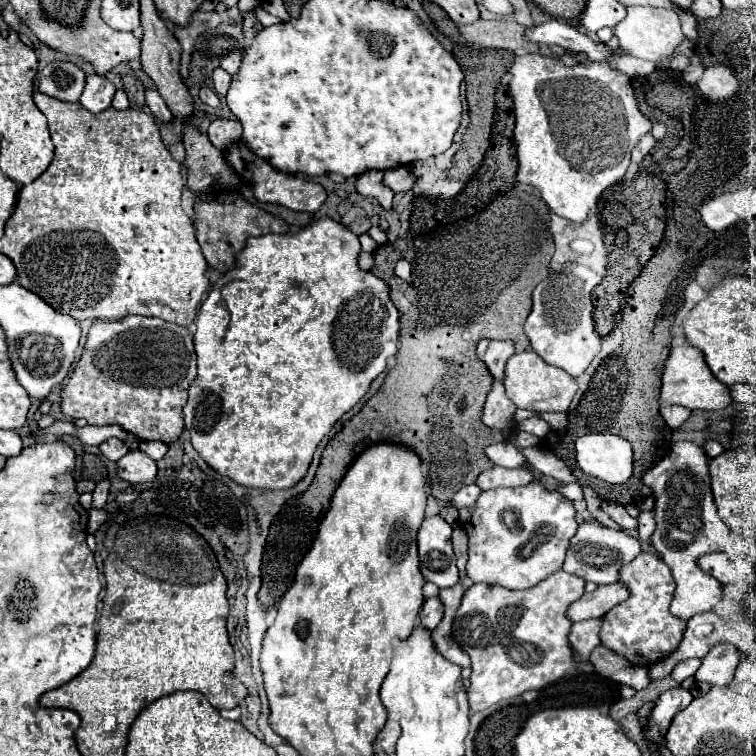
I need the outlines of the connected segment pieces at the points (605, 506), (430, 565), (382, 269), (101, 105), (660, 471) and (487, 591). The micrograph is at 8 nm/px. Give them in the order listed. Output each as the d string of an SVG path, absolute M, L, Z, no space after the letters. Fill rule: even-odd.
M604 501L604 503L602 503L602 511L608 513L610 519L616 521L622 529L636 529L636 527L638 527L638 521L632 519L632 517L626 513L626 509L624 509L622 503L616 503L616 501Z
M428 517L418 529L420 571L426 581L442 587L458 583L456 555L452 553L452 527L440 517Z
M512 189L512 191L504 193L504 195L500 195L500 197L494 199L482 213L476 213L476 215L470 217L470 219L462 219L462 221L458 221L458 223L446 225L444 231L438 229L438 231L432 231L432 233L422 235L422 237L398 239L398 241L394 241L394 243L384 245L382 249L378 247L378 249L372 253L372 255L374 255L374 267L372 267L370 271L372 271L376 277L384 279L384 281L388 283L388 287L390 287L390 299L392 299L392 303L400 309L400 329L402 329L402 331L400 331L400 349L398 349L398 353L396 353L396 363L394 363L394 367L386 373L386 381L382 383L380 391L362 407L362 411L360 411L358 415L354 415L350 421L346 421L344 427L342 427L342 431L326 445L326 451L324 451L324 455L322 455L320 467L318 467L318 471L316 471L316 477L314 477L312 485L308 487L308 491L302 493L302 495L298 495L298 497L294 497L292 501L288 501L288 503L284 505L284 509L274 517L274 521L272 521L272 525L270 525L270 535L268 535L268 541L266 541L266 549L264 549L264 555L262 555L262 567L260 567L260 573L262 573L262 587L260 587L260 589L262 589L262 591L260 591L260 595L258 595L258 601L260 601L262 607L270 609L272 605L276 605L276 603L282 599L282 595L288 591L288 587L292 585L296 567L300 565L300 561L304 559L304 555L306 555L308 549L312 547L312 541L316 539L316 533L318 533L320 519L322 519L322 515L324 515L324 513L328 511L328 507L330 507L332 493L334 493L336 487L340 485L340 481L342 481L344 473L348 471L350 463L352 463L352 461L358 457L358 453L362 453L366 447L376 445L376 443L396 443L396 445L408 445L408 447L412 447L412 449L420 455L422 463L428 467L428 487L430 487L430 493L432 493L438 501L446 501L446 503L452 499L452 495L454 495L458 489L462 489L464 485L472 485L472 483L476 481L476 477L478 477L482 471L486 471L486 469L492 467L492 463L488 461L484 449L486 449L488 445L492 445L492 443L504 441L504 433L502 433L502 431L496 431L496 429L488 429L488 427L480 421L486 395L488 395L488 391L492 389L492 377L488 375L488 367L476 357L476 345L478 345L480 339L512 339L512 341L522 341L524 347L528 345L528 339L526 339L526 335L524 335L524 331L522 331L522 325L524 325L524 321L526 321L526 317L528 317L528 313L530 313L530 309L532 309L532 291L534 291L534 287L550 273L550 271L548 271L548 263L544 263L544 261L550 261L550 259L552 259L552 253L554 253L554 241L552 241L552 235L550 235L550 211L548 211L548 207L546 207L540 199L536 199L534 195L524 193L524 191L518 191L518 189ZM400 257L404 257L404 259L408 259L408 261L412 263L412 279L414 279L412 285L406 285L402 279L398 279L398 277L394 275L394 265L396 265L396 261L398 261Z
M88 75L86 87L80 95L80 105L90 113L100 113L110 107L116 87L102 75Z
M676 441L672 449L662 457L662 461L644 473L642 483L652 489L656 505L660 505L660 527L658 535L652 537L652 545L660 553L660 559L670 567L672 577L676 581L676 591L670 609L672 615L688 621L696 613L714 609L714 605L720 601L720 583L698 567L698 559L702 555L722 551L730 537L728 527L716 513L706 453L692 441ZM668 529L676 531L674 543L670 543L666 535Z
M556 571L524 591L484 583L474 583L466 589L454 617L452 637L472 661L470 687L466 689L472 713L484 711L498 701L518 697L524 691L542 689L572 671L592 669L590 661L578 661L568 641L572 621L566 617L566 609L584 595L584 585L584 579Z

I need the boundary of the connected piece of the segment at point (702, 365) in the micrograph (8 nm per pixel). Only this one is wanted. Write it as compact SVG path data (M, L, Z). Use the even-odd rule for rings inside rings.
M688 343L674 345L670 351L670 357L666 361L666 369L662 375L662 389L660 389L660 399L666 405L682 405L686 409L700 409L700 411L718 411L726 409L732 399L730 391L726 385L722 385L718 379L712 377L702 351L698 347L692 347Z

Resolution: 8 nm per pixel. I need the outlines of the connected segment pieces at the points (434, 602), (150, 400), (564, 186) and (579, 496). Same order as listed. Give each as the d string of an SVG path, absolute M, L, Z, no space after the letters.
M438 597L426 599L424 607L422 607L422 613L420 613L420 623L426 629L434 631L438 627L438 623L442 621L442 617L444 617L444 605L442 605L442 601Z
M122 317L116 321L96 321L86 337L84 353L80 355L68 383L60 391L60 409L66 417L86 419L88 425L120 425L138 441L162 441L172 445L184 431L184 405L188 387L196 377L196 353L192 333L176 323L156 317Z
M526 53L516 55L510 75L508 91L516 115L516 179L536 187L554 213L574 223L586 221L590 205L604 189L624 179L630 153L650 133L652 121L638 109L630 79L610 69L608 63L566 67L562 59Z
M576 483L565 484L558 491L571 501L583 500L584 498L581 487Z

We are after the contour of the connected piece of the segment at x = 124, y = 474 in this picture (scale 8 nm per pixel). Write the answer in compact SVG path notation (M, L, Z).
M134 449L118 461L118 477L132 485L150 483L156 477L156 461Z

